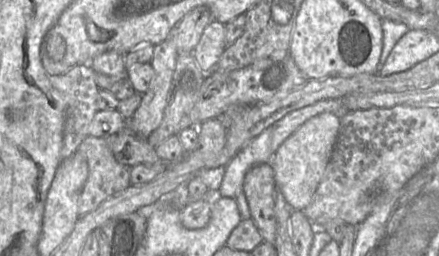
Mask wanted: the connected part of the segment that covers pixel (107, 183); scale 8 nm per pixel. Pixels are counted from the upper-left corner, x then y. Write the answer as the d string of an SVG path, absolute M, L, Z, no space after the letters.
M87 136L79 145L77 153L80 153L88 164L88 177L78 201L78 214L80 217L96 209L106 199L128 188L131 185L131 167L121 164L115 159L106 137Z

